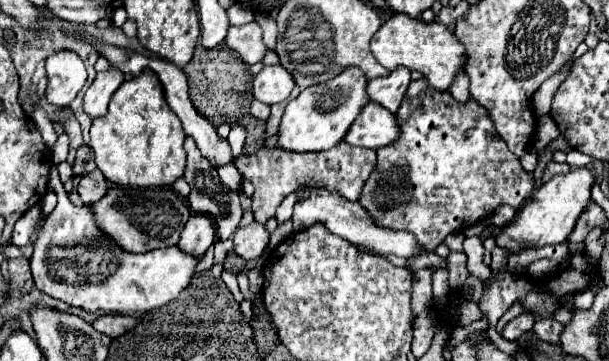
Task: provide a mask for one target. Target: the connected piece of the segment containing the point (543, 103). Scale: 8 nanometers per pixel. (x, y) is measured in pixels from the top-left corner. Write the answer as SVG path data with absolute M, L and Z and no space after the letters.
M585 42L579 44L577 50L573 52L573 56L571 56L549 80L545 80L545 82L541 84L541 88L539 88L539 90L535 92L535 96L533 96L533 106L535 106L535 114L537 114L537 116L549 114L549 110L551 110L551 100L553 100L557 88L561 86L561 82L567 78L567 74L569 74L569 70L571 70L571 64L573 64L581 54L585 54L587 50L589 50L589 48L587 48Z

